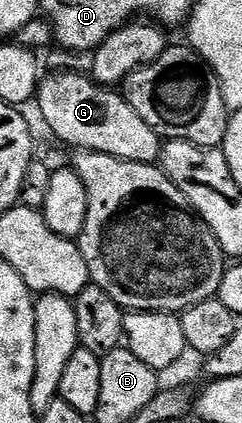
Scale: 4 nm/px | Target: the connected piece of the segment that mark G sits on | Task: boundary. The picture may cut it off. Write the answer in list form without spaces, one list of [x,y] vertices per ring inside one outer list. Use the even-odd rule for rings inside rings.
[[[86,74],[46,76],[39,85],[38,103],[48,129],[71,149],[96,151],[134,163],[160,162],[164,144],[161,136],[137,117],[118,90],[100,87]]]

